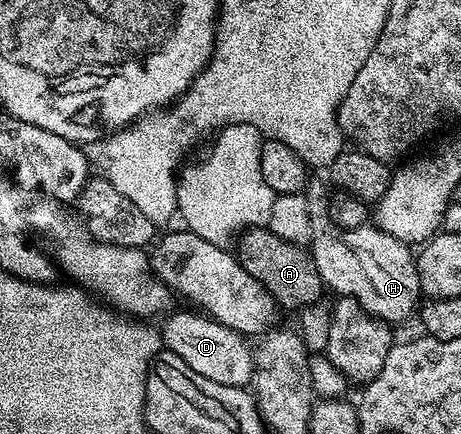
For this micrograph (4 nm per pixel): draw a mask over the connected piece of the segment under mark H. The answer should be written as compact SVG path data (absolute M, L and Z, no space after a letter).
M325 200L310 201L310 218L312 240L308 252L329 292L331 289L338 297L356 299L360 307L387 323L406 321L413 313L415 316L420 305L420 279L415 254L410 254L411 246L407 242L398 241L370 223L355 229L341 229L330 220Z

